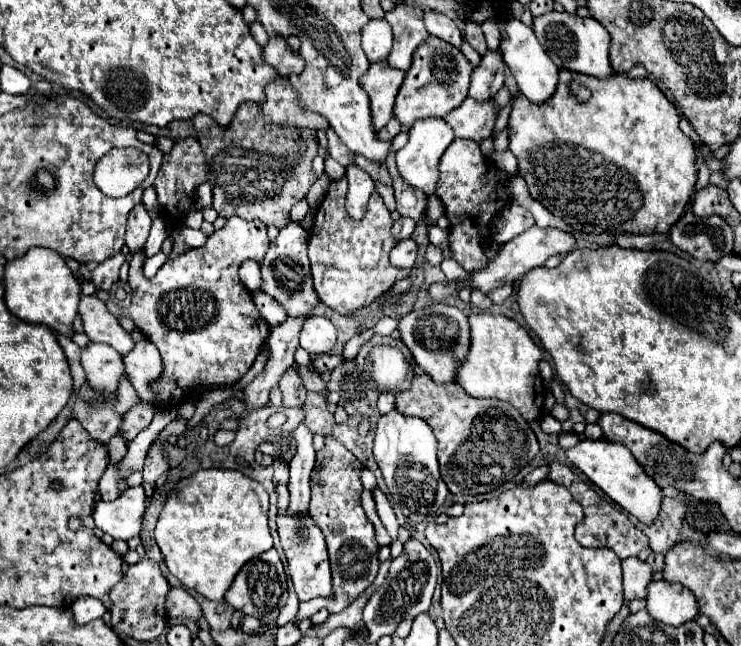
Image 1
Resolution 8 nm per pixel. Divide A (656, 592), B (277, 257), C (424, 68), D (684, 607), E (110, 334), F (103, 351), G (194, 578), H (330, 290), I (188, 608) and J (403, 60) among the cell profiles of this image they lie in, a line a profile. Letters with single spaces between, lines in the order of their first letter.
A D
B
C
E
F
G
H
I
J

